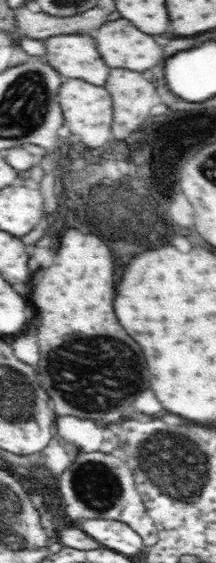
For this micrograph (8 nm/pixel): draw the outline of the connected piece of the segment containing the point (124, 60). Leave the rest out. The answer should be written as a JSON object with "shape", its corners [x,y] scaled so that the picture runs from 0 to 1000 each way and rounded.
{"shape":[[[583,34],[500,37],[407,60],[426,60],[444,69],[463,98],[477,98],[481,108],[509,121],[657,128],[713,119],[750,105],[750,83],[704,69],[704,62],[648,55],[606,37]]]}

